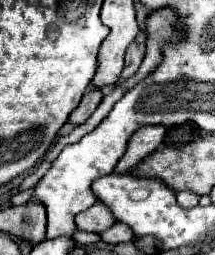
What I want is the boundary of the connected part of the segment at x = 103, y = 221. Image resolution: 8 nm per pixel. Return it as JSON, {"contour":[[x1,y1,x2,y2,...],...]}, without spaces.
{"contour":[[96,203,90,209,82,211,76,215,76,225,80,231,90,231,90,233,102,233,106,229,110,229,116,223,114,215,110,213,110,209,104,203]]}

